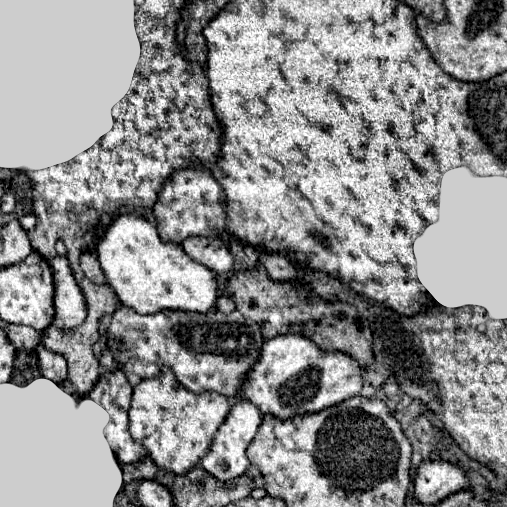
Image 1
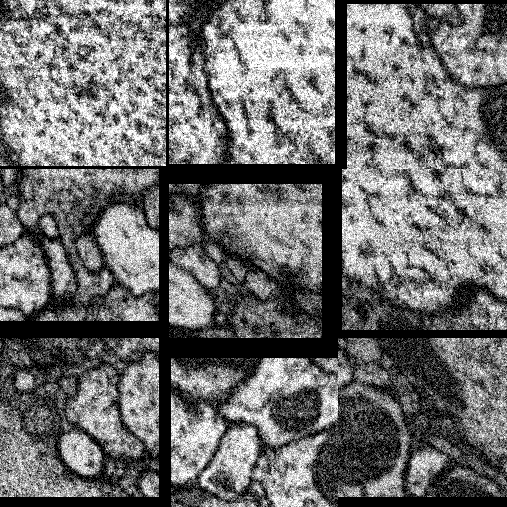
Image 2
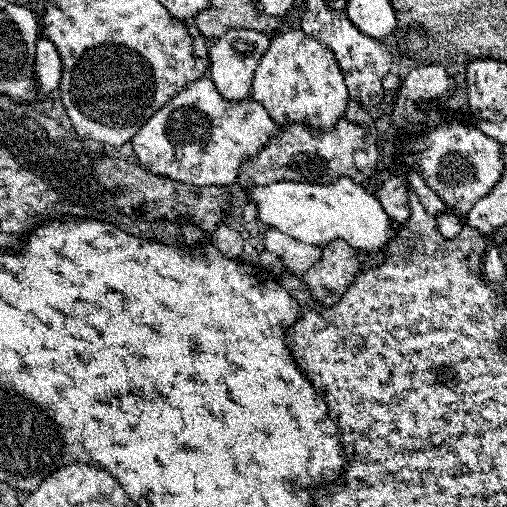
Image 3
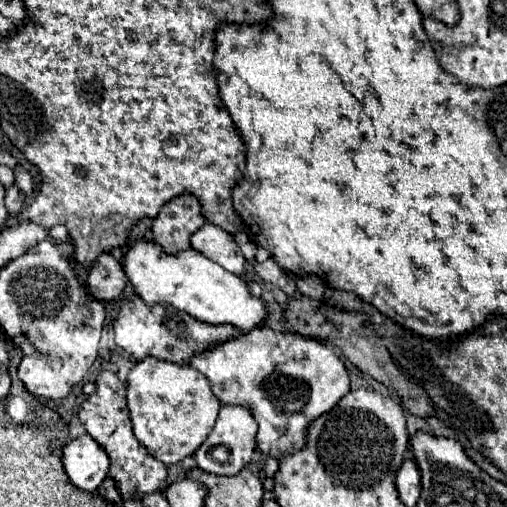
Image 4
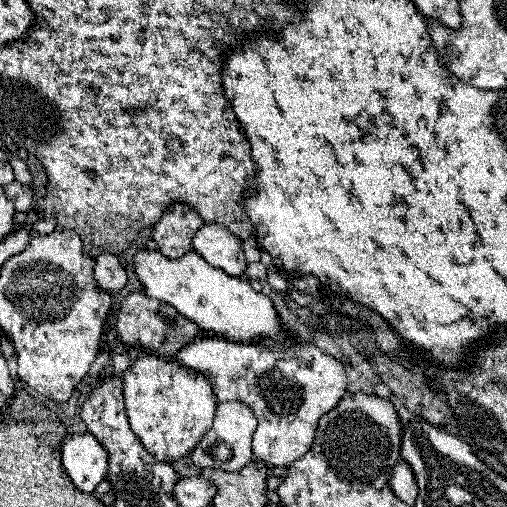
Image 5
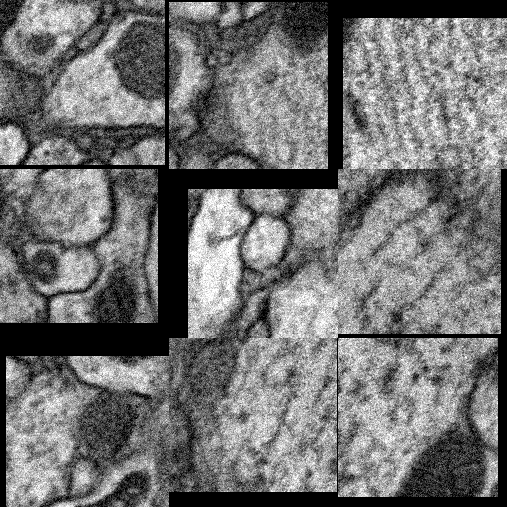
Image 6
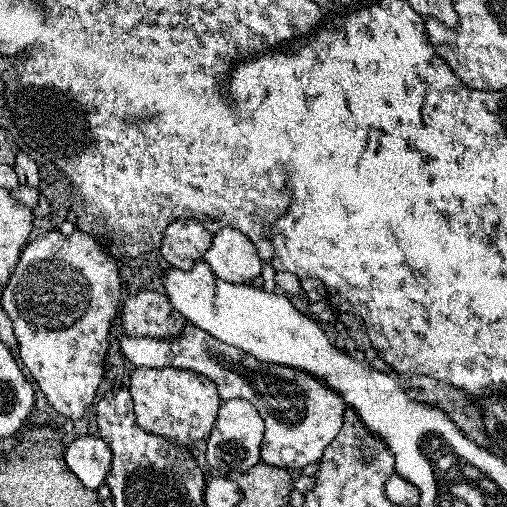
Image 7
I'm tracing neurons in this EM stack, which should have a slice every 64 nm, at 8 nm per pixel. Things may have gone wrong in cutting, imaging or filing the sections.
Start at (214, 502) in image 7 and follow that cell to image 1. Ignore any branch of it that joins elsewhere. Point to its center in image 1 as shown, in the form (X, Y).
(156, 497)

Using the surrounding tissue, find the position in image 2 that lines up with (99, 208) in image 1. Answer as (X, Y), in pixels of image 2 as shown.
(88, 191)

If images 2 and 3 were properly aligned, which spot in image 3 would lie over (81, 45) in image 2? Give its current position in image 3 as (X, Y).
(462, 418)

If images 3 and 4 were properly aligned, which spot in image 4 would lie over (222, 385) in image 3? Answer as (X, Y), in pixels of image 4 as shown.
(313, 132)

